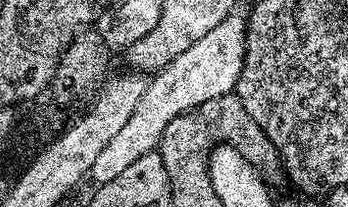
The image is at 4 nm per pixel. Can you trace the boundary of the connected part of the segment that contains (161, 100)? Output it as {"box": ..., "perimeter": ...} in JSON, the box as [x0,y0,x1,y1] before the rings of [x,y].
{"box":[90,16,244,184],"perimeter":[[[228,16],[219,22],[199,41],[194,41],[185,52],[174,57],[170,65],[157,72],[145,84],[138,103],[131,110],[126,124],[114,133],[113,138],[96,156],[90,172],[95,184],[118,177],[133,161],[151,154],[158,145],[158,137],[174,117],[178,117],[206,101],[223,98],[235,90],[237,77],[244,63],[244,25]]]}

